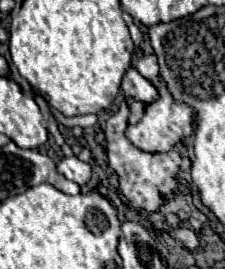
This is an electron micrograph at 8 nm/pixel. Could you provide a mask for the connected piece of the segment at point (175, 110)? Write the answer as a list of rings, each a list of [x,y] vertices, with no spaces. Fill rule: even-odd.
[[[149,54],[143,56],[141,60],[137,60],[135,68],[159,90],[159,98],[153,100],[151,104],[145,106],[145,114],[143,118],[135,124],[127,128],[127,138],[139,148],[139,150],[147,150],[147,152],[169,152],[175,144],[183,142],[185,138],[189,138],[193,134],[193,124],[195,124],[195,110],[183,102],[175,102],[167,84],[161,80],[159,74],[159,64],[157,64],[157,56]]]

